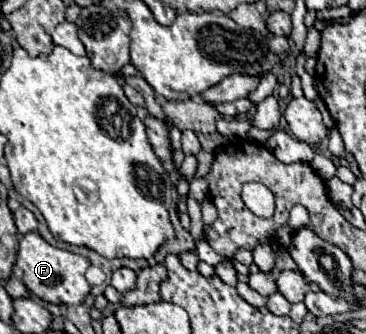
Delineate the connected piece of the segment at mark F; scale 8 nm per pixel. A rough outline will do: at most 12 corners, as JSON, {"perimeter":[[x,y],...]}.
{"perimeter":[[19,240],[17,268],[45,302],[81,304],[91,292],[85,256]]}

